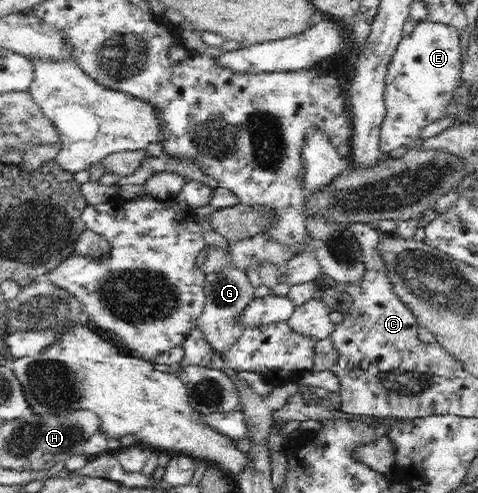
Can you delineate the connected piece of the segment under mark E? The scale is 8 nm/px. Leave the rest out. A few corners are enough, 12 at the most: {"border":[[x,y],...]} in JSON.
{"border":[[418,23],[387,65],[383,156],[419,143],[460,78],[462,32]]}

